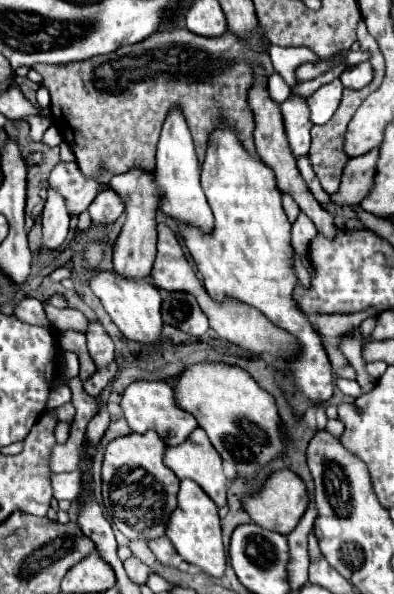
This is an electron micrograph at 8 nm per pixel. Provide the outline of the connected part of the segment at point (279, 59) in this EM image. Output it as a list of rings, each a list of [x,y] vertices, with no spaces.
[[[270,45],[268,55],[272,59],[274,69],[284,77],[284,81],[294,87],[296,85],[296,67],[308,61],[318,61],[318,55],[312,53],[306,47],[280,47],[280,45]]]

